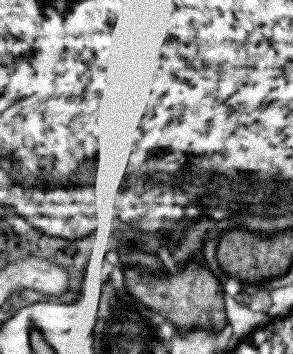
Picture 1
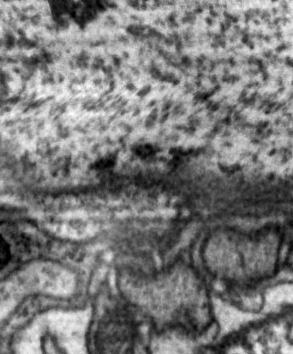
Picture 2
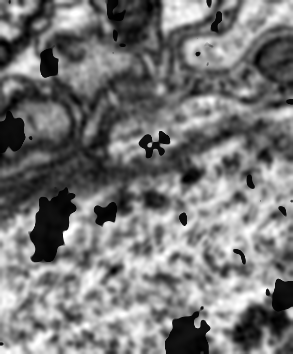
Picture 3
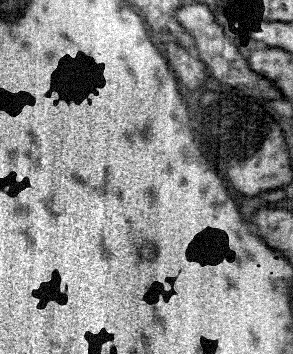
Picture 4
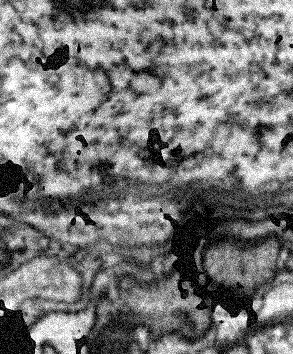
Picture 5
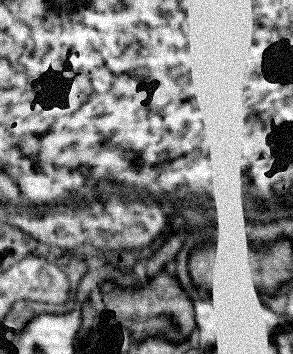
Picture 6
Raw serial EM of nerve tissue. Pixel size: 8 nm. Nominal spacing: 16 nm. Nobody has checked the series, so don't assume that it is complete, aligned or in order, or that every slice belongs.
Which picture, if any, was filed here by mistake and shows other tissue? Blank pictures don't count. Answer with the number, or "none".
4

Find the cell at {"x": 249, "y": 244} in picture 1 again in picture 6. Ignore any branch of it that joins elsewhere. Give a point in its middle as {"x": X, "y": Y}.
{"x": 257, "y": 271}

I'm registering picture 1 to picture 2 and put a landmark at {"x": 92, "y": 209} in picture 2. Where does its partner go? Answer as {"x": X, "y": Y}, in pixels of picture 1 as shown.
{"x": 84, "y": 207}

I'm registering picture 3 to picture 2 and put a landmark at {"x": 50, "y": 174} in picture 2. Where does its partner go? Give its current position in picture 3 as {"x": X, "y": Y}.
{"x": 240, "y": 153}

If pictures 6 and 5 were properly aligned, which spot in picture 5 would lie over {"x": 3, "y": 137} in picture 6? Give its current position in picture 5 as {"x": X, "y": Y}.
{"x": 30, "y": 135}

